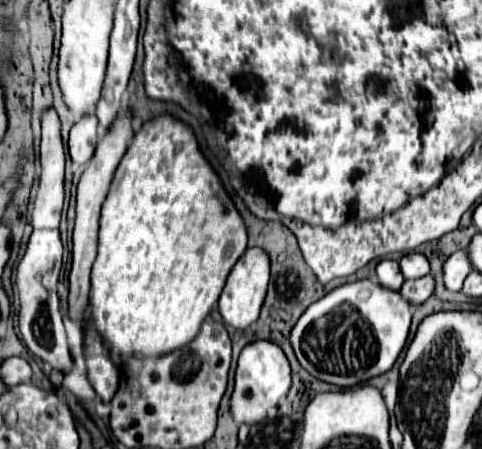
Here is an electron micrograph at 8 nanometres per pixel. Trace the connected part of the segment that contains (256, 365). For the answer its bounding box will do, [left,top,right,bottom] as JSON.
[231,340,291,424]

